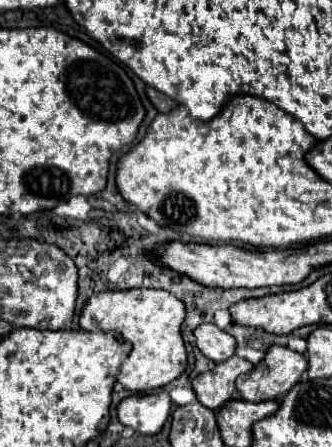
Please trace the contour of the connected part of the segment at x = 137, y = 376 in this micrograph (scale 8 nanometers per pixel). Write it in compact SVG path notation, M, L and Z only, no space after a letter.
M127 289L127 291L103 291L87 299L79 327L85 331L115 331L119 337L131 343L129 357L121 363L117 381L133 391L143 393L159 389L185 371L187 353L181 339L181 323L185 319L185 305L163 289Z

